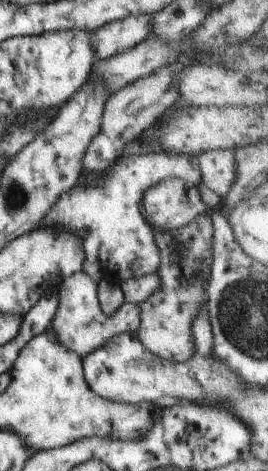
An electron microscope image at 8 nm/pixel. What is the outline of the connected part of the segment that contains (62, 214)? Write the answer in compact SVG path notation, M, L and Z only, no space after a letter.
M166 152L129 155L124 159L117 158L116 164L112 164L108 170L108 176L104 180L98 180L98 184L68 190L66 194L70 194L70 198L62 194L62 198L57 200L53 208L45 214L43 222L36 229L52 230L60 225L73 235L80 236L85 254L81 270L91 276L96 283L104 279L115 284L127 278L140 278L140 276L154 274L160 264L159 250L155 245L153 232L141 215L141 199L145 190L165 178L179 178L189 187L196 187L200 184L200 173L197 155L172 155Z

